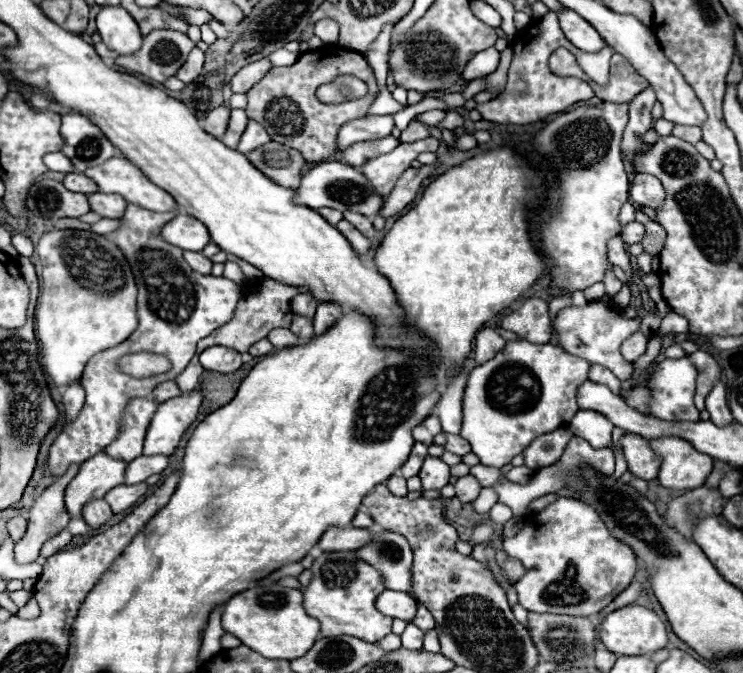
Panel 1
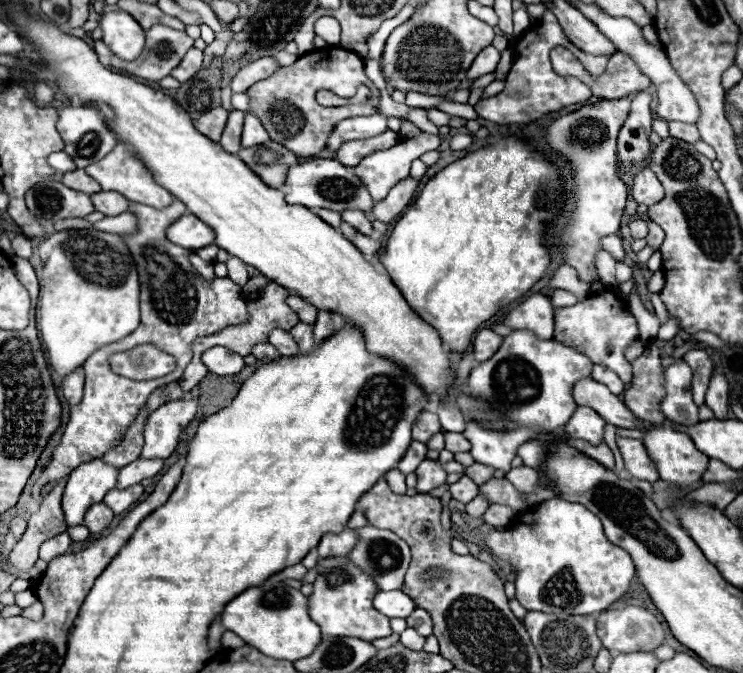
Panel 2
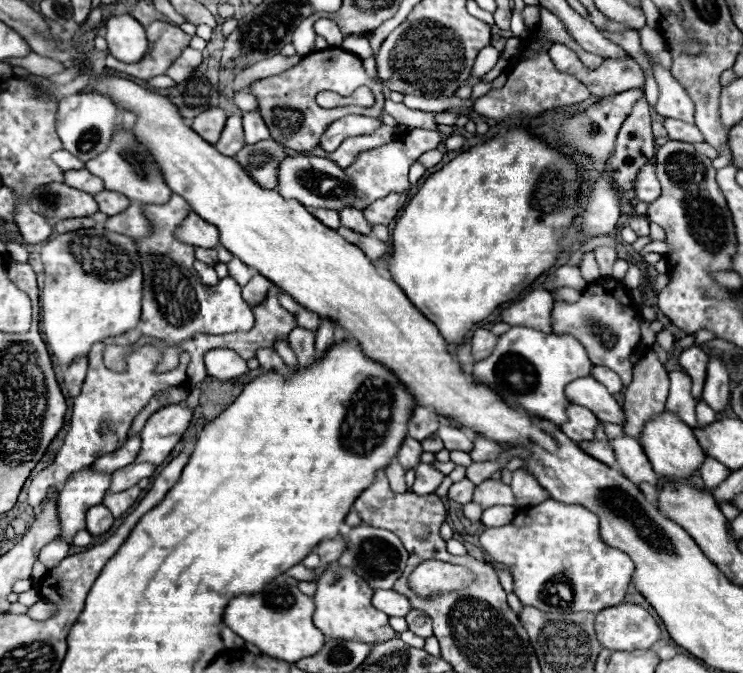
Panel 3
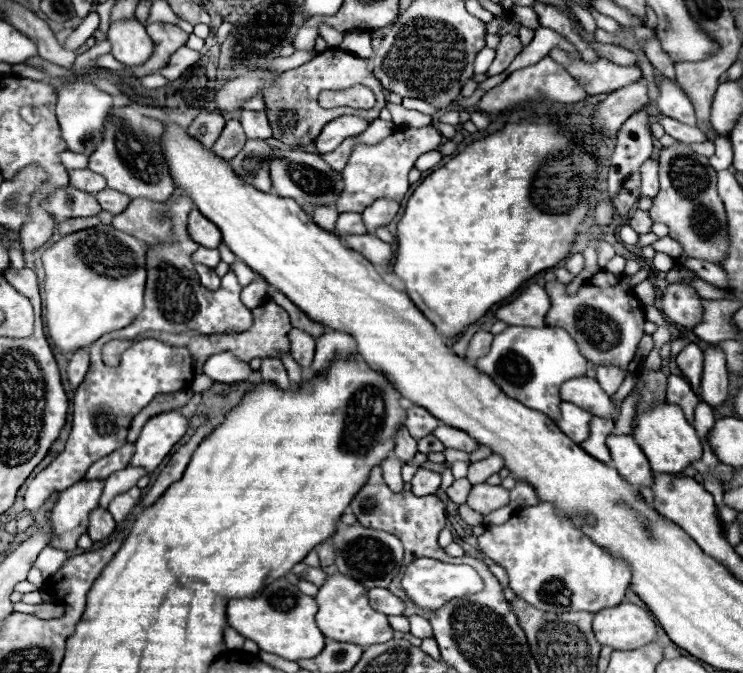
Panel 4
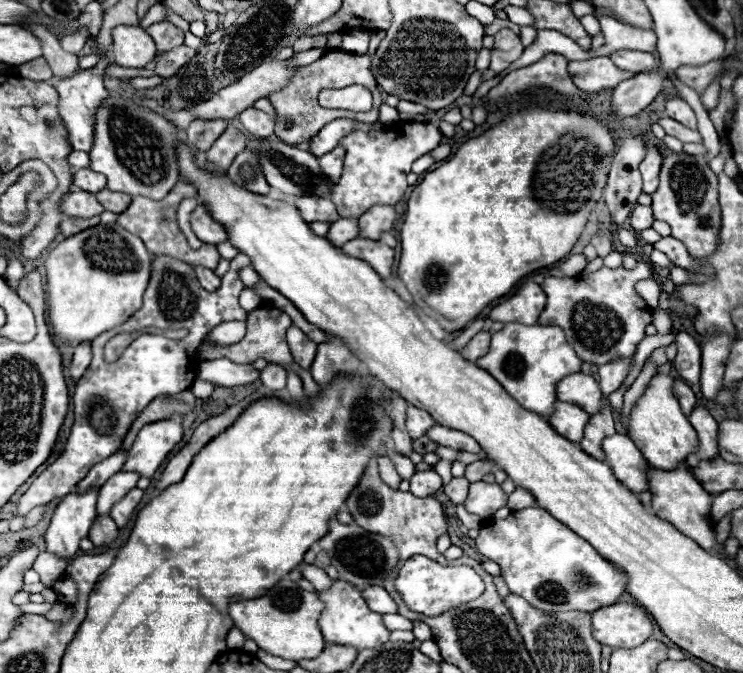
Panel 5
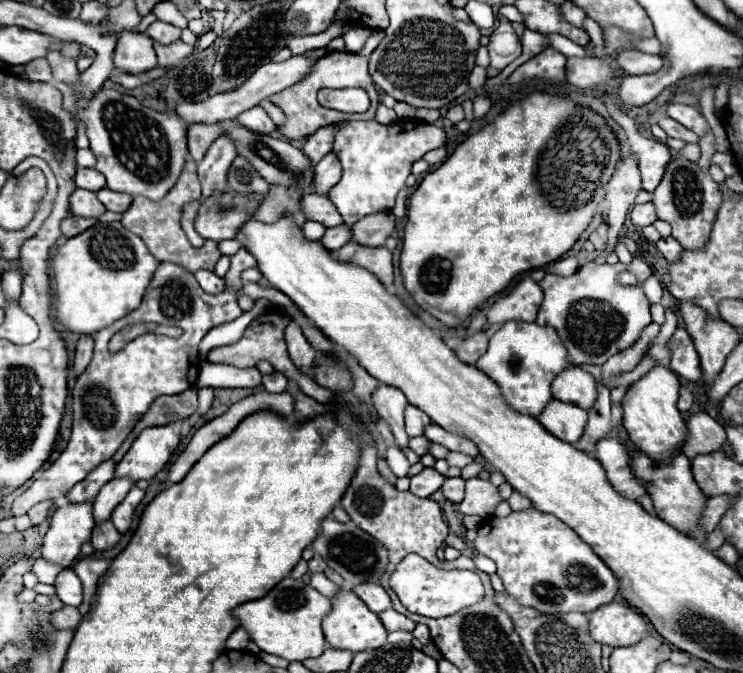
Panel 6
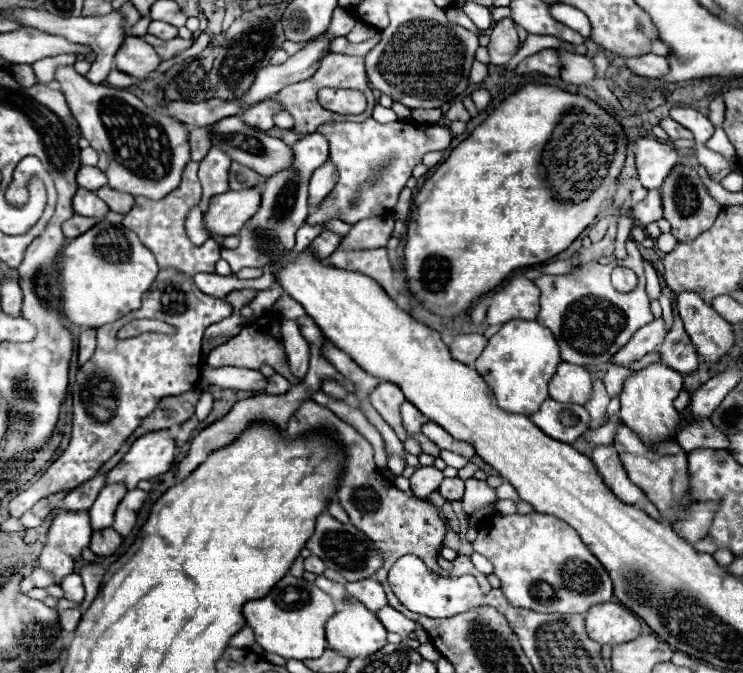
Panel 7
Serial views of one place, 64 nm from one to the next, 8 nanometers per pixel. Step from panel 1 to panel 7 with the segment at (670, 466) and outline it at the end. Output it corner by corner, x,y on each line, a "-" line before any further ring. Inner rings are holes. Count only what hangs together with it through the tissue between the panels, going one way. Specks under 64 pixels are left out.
654,362
646,368
634,372
628,380
624,380
622,392
620,392
620,420
630,426
644,444
654,446
656,442
662,442
666,438
674,440
680,430
680,414
674,410
672,402
682,390
682,374
676,370

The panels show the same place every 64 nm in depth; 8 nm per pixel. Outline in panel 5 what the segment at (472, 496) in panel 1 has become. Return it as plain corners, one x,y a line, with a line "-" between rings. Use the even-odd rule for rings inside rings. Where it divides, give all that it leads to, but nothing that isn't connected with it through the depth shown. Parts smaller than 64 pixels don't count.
452,478
446,486
444,486
444,494
454,502
454,504
462,504
468,496
468,480
466,478

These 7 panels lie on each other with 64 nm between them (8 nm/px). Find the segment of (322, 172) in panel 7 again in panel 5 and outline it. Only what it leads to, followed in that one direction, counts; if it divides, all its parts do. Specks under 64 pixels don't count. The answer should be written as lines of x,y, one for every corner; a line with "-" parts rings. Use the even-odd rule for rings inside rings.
336,146
332,152
320,158
320,170
324,172
324,176
328,176
328,182
338,180
338,176
342,174
342,164
344,164
344,148
340,146

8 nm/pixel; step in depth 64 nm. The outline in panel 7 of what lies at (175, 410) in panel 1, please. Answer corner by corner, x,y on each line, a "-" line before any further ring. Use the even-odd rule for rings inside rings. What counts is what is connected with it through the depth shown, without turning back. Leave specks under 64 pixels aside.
150,432
148,436
140,436
130,452
116,465
106,476
106,484
124,484
126,490
136,488
136,484
141,480
150,480
154,476
160,476
168,472
174,464
174,442
168,440
166,432

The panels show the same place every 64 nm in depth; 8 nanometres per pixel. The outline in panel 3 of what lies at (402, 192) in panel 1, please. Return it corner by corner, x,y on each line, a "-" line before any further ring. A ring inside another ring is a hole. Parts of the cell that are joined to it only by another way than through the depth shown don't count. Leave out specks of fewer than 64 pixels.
388,194
372,202
368,208
364,208
364,216
370,226
376,226
376,224
388,226
398,214
398,210
404,206
404,202
406,202
406,194

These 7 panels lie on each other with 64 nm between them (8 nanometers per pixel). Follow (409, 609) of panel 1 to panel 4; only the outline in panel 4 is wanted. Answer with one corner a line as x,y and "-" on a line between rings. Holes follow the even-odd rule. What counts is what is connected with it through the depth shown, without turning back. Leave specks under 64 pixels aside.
370,588
368,600
370,600
372,608
376,608
378,612
396,614
396,616
404,612
404,602
400,598
396,598
392,592
388,592
386,588

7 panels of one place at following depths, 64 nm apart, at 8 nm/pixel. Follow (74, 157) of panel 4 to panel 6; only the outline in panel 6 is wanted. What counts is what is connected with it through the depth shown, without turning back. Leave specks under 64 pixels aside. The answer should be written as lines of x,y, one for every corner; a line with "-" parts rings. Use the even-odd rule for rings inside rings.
90,148
76,152
76,166
78,168
94,168
94,164
96,164
96,156
92,156

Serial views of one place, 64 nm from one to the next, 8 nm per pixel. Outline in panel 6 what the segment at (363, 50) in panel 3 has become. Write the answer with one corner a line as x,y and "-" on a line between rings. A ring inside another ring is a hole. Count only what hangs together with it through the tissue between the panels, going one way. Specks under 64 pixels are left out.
352,28
352,30
348,30
342,38
344,38
344,42
346,42
346,48
350,50
350,52
356,52
356,50
360,50
362,46
364,46
364,42
366,42
366,38
372,34
374,30
370,30
370,28

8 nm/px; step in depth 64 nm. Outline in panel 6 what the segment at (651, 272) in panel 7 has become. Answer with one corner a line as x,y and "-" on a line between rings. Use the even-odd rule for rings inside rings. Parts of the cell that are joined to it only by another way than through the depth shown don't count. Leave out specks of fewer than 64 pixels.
650,274
650,276
644,280
642,290
644,290
646,298
650,300
650,304
658,304
658,302
660,302
660,298
662,298
662,284
660,284
660,280
658,280
654,274

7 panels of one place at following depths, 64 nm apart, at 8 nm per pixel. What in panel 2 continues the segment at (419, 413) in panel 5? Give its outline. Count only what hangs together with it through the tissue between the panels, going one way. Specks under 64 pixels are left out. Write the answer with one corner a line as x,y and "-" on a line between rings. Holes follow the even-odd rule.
422,410
412,426
412,438
418,442
428,442
436,432
440,432
440,428
442,426
438,420
438,414
430,410

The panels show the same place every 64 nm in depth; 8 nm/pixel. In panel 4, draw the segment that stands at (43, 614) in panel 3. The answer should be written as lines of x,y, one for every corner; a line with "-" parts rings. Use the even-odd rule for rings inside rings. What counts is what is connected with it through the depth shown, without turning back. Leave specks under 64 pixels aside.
40,604
40,606
42,608
36,612
38,618
48,620
48,618
60,618
60,616
64,616
64,606
58,606
58,604

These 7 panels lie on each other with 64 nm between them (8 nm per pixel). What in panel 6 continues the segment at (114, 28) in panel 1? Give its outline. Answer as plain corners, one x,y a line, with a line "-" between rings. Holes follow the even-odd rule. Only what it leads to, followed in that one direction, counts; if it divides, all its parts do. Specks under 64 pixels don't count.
122,30
118,34
118,44
114,50
114,66
128,74
144,74
156,68
156,54
152,48
152,40
140,32

